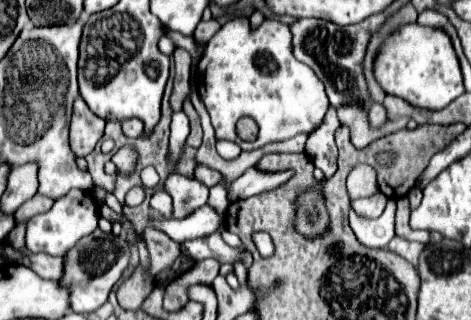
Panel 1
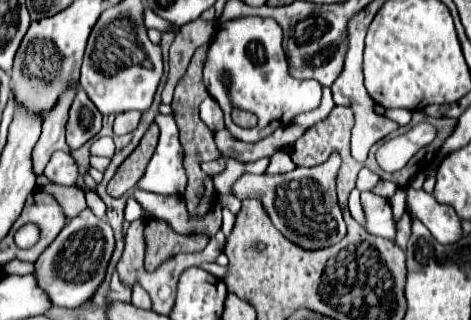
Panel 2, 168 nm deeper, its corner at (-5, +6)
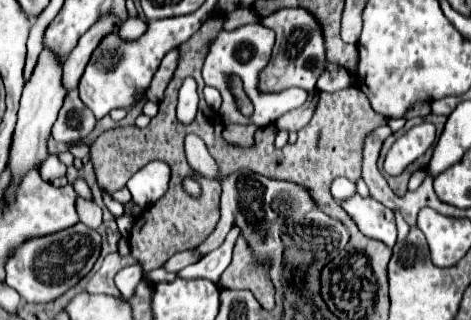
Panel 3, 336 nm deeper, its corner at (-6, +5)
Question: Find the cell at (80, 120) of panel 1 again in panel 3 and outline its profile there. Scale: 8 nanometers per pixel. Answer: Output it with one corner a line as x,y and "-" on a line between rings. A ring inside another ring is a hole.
76,89
70,91
52,127
52,137
60,143
72,143
86,139
94,127
96,127
94,115
84,107
84,103
78,97
78,91
-
68,113
70,113
70,121
68,121

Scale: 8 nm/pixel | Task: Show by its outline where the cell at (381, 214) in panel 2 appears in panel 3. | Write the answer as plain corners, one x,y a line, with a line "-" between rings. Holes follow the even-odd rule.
354,193
346,201
342,201
340,207
354,219
354,223
366,237
378,239
378,241
386,243
388,247
394,247
396,223
394,223
392,209
384,207
382,203
378,203
370,197
360,197
358,193

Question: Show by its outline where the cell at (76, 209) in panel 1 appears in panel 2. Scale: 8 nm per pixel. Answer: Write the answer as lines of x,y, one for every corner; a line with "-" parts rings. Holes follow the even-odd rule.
25,224
23,228
17,230
15,234
15,242
21,246
21,248
31,248
37,240
39,240
39,226
37,224

